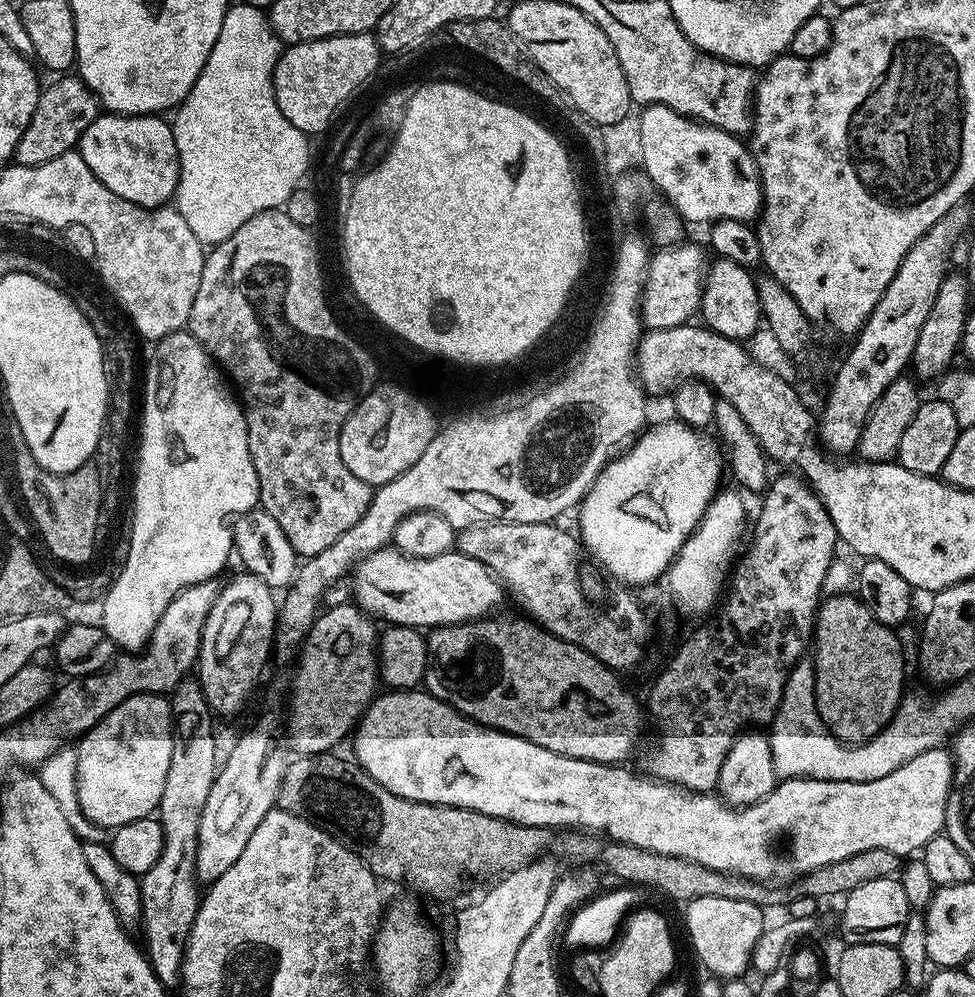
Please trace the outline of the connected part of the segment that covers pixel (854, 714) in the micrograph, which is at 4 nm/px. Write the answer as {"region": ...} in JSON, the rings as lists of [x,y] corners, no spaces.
{"region":[[[829,595],[818,608],[814,625],[816,709],[828,730],[845,744],[863,744],[878,735],[905,695],[904,648],[896,634],[876,621],[855,595]]]}

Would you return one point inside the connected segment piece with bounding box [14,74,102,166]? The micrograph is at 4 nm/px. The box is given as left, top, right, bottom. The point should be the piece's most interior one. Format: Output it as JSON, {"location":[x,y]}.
{"location":[64,109]}

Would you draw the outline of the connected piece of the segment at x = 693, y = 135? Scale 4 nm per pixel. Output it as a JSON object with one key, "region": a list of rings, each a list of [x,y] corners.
{"region":[[[661,104],[647,105],[639,113],[641,122],[642,172],[652,180],[653,186],[668,202],[671,210],[682,221],[711,226],[717,220],[743,220],[752,222],[764,207],[764,191],[760,181],[760,171],[756,159],[752,157],[751,147],[741,137],[724,132],[709,124],[691,120],[689,116],[678,114]]]}

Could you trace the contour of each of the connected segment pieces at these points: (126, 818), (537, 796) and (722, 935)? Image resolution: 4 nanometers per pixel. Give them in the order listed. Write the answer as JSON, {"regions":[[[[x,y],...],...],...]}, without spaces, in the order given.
{"regions":[[[[160,694],[126,698],[126,702],[114,706],[106,718],[79,737],[74,749],[77,754],[78,802],[90,822],[100,828],[115,830],[124,824],[152,816],[160,807],[162,786],[166,786],[166,770],[170,770],[172,710],[169,701]]],[[[388,690],[377,695],[369,704],[364,715],[360,717],[352,740],[352,752],[355,763],[359,764],[365,772],[374,778],[390,794],[398,794],[398,798],[410,798],[414,802],[426,802],[427,804],[445,804],[451,808],[469,808],[478,814],[493,816],[499,820],[508,820],[512,824],[522,824],[525,828],[551,828],[553,830],[587,830],[592,834],[603,834],[609,841],[617,844],[633,844],[647,852],[673,856],[674,858],[686,859],[690,862],[698,862],[710,870],[729,872],[731,876],[745,876],[751,880],[757,880],[760,884],[771,884],[773,886],[788,886],[793,882],[803,881],[806,874],[814,870],[822,870],[822,866],[830,866],[834,862],[842,862],[842,858],[850,858],[850,854],[862,854],[862,850],[890,850],[890,854],[898,854],[901,858],[908,858],[911,852],[919,853],[928,845],[935,836],[944,832],[944,819],[946,818],[946,806],[950,794],[954,790],[952,773],[954,771],[954,757],[947,747],[931,748],[918,758],[910,758],[898,770],[886,774],[886,778],[878,778],[874,782],[834,782],[833,780],[797,780],[781,779],[773,792],[766,794],[756,804],[745,804],[743,806],[729,806],[720,799],[719,795],[707,792],[689,792],[687,788],[680,788],[676,784],[668,784],[665,780],[655,779],[639,771],[631,772],[628,766],[618,764],[599,764],[582,758],[566,758],[562,754],[554,754],[554,750],[546,750],[546,746],[538,746],[526,738],[512,736],[508,732],[499,732],[497,728],[488,728],[485,724],[477,724],[476,721],[468,719],[456,708],[451,708],[446,702],[442,702],[437,696],[431,696],[426,690],[393,691]]],[[[694,898],[685,908],[684,924],[697,958],[721,981],[743,977],[752,968],[754,946],[766,927],[765,909],[754,902],[738,902],[738,898]]]]}

